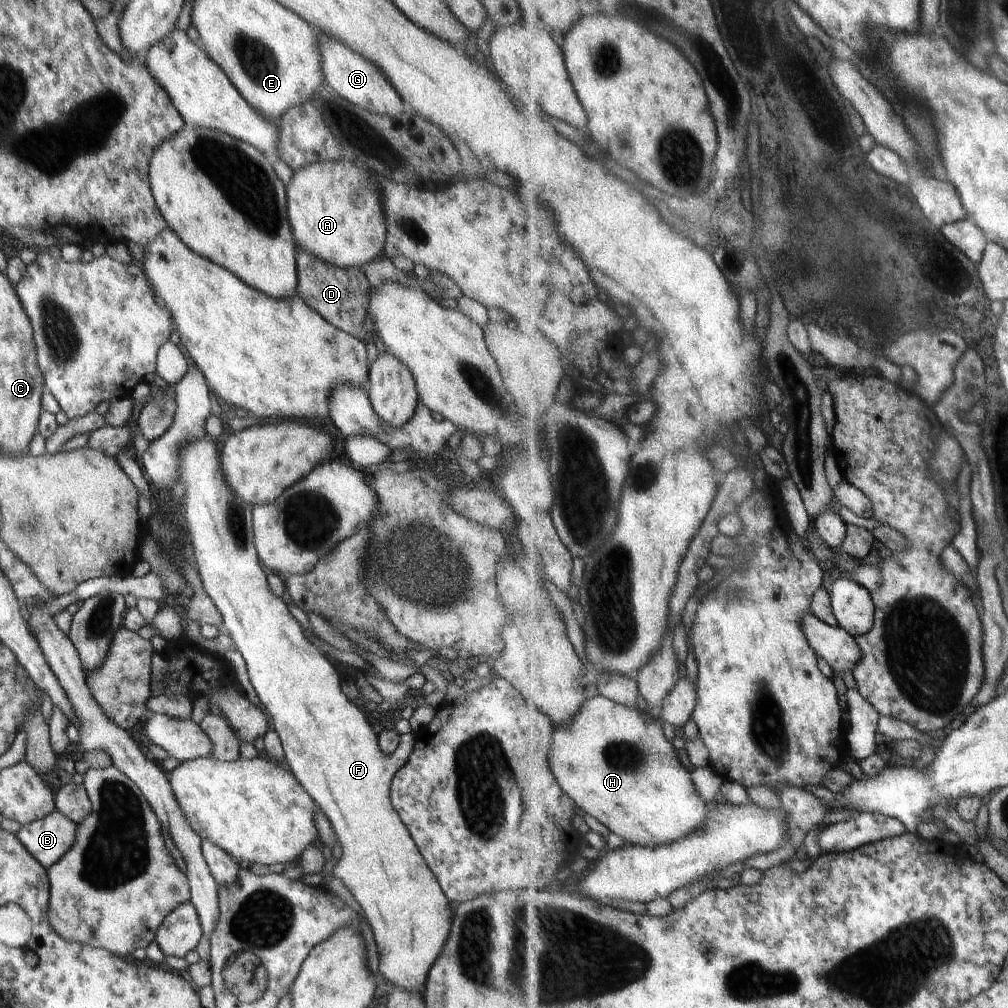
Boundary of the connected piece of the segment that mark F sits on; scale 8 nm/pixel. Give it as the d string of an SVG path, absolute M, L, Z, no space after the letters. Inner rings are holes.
M206 436L183 445L179 461L179 480L176 483L181 520L194 550L199 577L206 594L223 618L225 632L234 641L233 648L245 660L249 680L260 699L261 708L281 740L285 767L330 821L341 844L342 856L332 868L332 876L342 880L360 904L372 928L378 950L378 974L385 981L385 987L400 987L409 993L420 992L422 995L428 971L448 940L453 912L450 901L394 810L389 795L396 771L408 762L414 750L416 735L412 732L401 735L400 744L392 754L387 755L380 748L378 735L364 713L342 693L342 675L336 663L308 641L301 625L288 611L287 604L269 587L253 541L252 508L227 487L214 440Z

